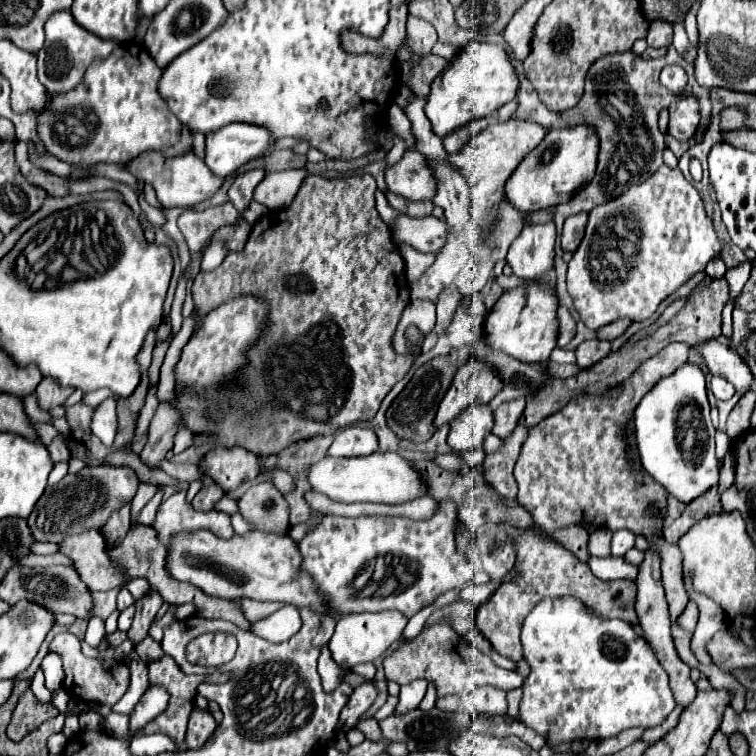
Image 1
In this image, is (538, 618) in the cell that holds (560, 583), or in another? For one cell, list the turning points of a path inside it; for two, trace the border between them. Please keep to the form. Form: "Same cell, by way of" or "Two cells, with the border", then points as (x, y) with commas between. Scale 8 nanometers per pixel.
Two cells, with the border (520, 639), (524, 620), (535, 608), (535, 605), (538, 605), (539, 601), (542, 601), (545, 597), (573, 596), (582, 601)

